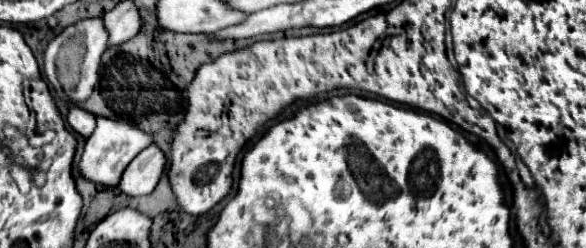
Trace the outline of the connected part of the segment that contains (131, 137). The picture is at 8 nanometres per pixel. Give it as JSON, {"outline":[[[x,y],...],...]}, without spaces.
{"outline":[[[96,118],[96,130],[86,140],[86,146],[84,146],[80,164],[78,164],[78,172],[82,174],[82,178],[86,178],[92,184],[114,188],[114,186],[118,186],[120,176],[122,176],[124,168],[130,164],[130,160],[134,160],[134,156],[138,156],[150,144],[152,144],[152,138],[132,124],[126,124],[122,120]]]}

